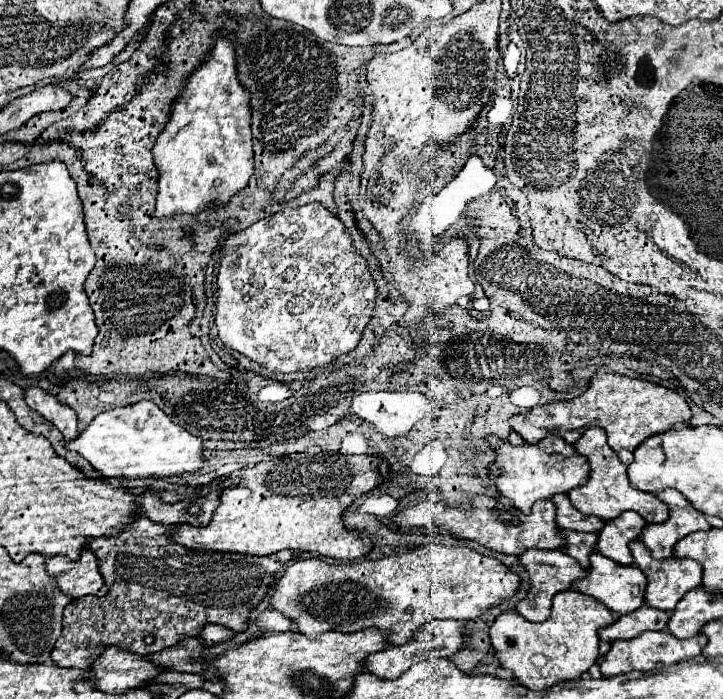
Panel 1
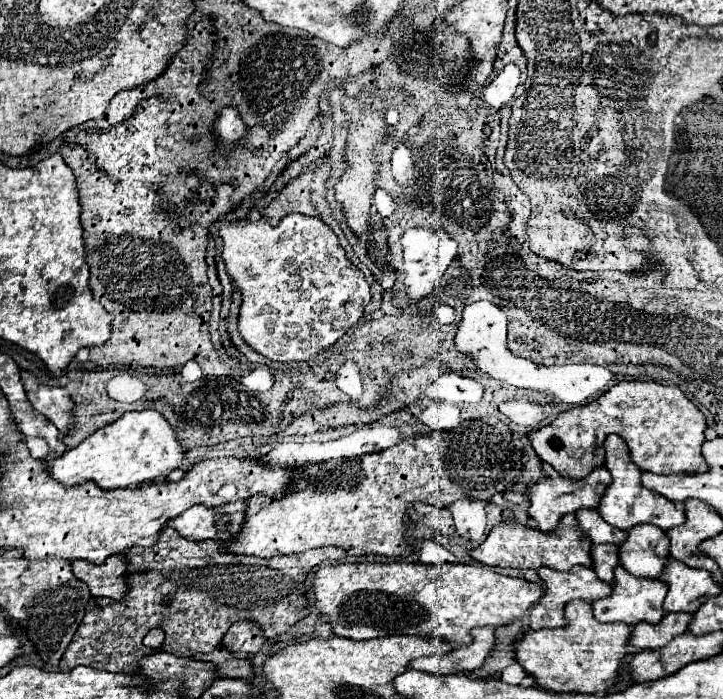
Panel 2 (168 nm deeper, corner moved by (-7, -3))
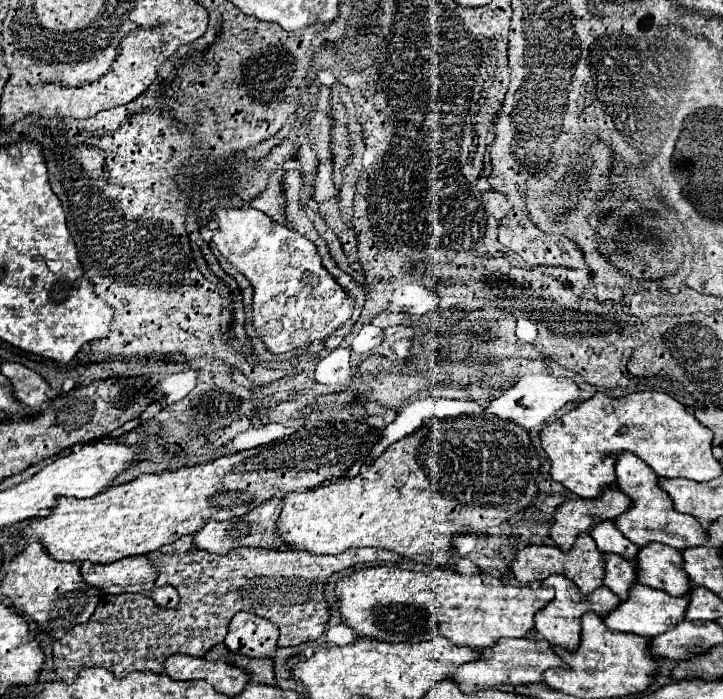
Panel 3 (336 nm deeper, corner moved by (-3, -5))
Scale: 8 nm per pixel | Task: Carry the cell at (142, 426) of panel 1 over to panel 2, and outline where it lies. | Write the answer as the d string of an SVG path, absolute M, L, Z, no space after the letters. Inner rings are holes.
M147 409L125 413L119 421L99 429L83 443L57 457L51 463L49 473L65 487L75 487L93 481L97 487L111 491L123 487L137 487L145 481L167 477L173 469L181 467L183 457L183 447L175 439L171 425L157 411Z

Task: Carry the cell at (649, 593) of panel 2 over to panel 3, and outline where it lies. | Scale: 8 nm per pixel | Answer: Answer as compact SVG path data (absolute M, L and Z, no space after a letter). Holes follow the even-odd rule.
M641 583L631 585L629 597L621 601L613 611L609 611L603 617L603 623L613 629L613 631L623 631L623 633L635 633L643 637L655 637L679 623L683 619L683 611L687 609L687 599L685 597L673 597L667 591L659 591L653 587L643 587Z

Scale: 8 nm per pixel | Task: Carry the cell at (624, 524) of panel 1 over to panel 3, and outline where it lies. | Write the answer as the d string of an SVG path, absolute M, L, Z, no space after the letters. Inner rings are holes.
M647 543L635 557L637 581L665 589L669 595L683 597L689 591L689 577L681 565L681 553L663 543Z

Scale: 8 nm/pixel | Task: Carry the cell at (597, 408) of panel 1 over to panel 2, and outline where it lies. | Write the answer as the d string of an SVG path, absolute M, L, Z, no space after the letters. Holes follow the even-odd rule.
M621 381L613 387L609 387L599 399L593 403L587 403L583 407L573 407L565 413L561 413L553 423L535 429L529 433L529 441L533 449L537 451L539 459L549 463L561 477L569 477L571 481L579 481L587 477L593 469L605 465L605 439L607 435L615 433L621 435L629 449L631 459L637 461L637 467L641 471L651 473L705 473L707 463L701 455L701 445L705 441L705 417L703 413L683 395L677 387L667 387L659 383L643 383L643 381Z

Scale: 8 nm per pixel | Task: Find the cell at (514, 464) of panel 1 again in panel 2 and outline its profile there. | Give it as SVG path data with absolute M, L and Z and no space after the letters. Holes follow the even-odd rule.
M597 467L581 481L569 481L567 477L545 477L529 487L529 515L535 519L543 533L551 533L557 529L563 515L575 513L579 509L597 509L607 485L611 485L611 475L605 467Z

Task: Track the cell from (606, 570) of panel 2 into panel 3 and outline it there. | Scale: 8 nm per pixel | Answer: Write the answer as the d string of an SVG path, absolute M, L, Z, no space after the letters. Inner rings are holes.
M605 553L603 559L605 559L603 585L609 587L621 599L627 599L629 587L631 587L631 583L635 583L635 567L631 567L631 561L627 561L615 553Z

